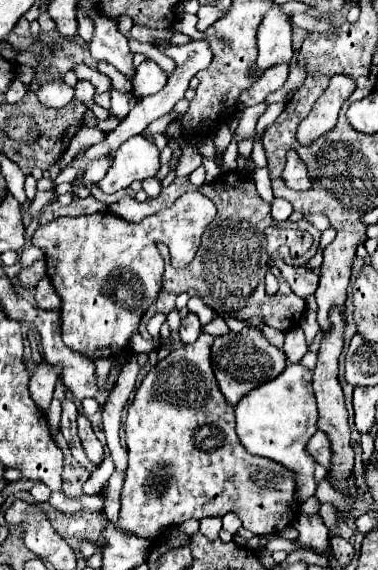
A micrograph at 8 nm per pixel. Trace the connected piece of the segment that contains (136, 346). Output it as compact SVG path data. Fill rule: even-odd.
M135 334L131 338L131 350L135 354L139 354L139 352L151 352L151 350L157 350L159 346L161 346L161 340L143 340L141 334Z

